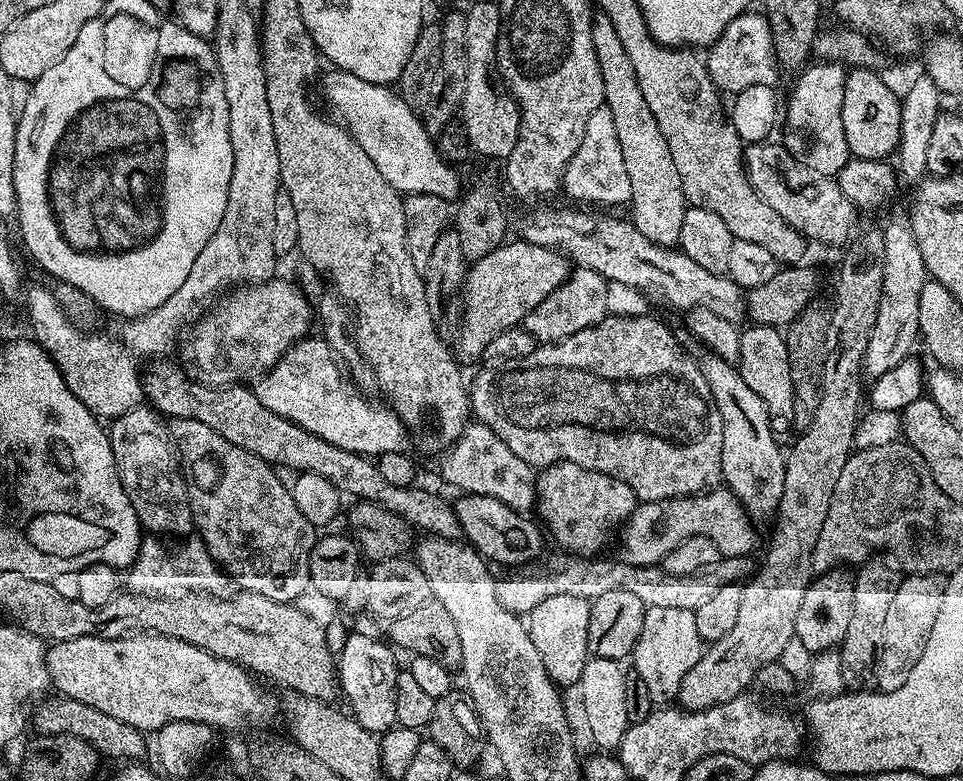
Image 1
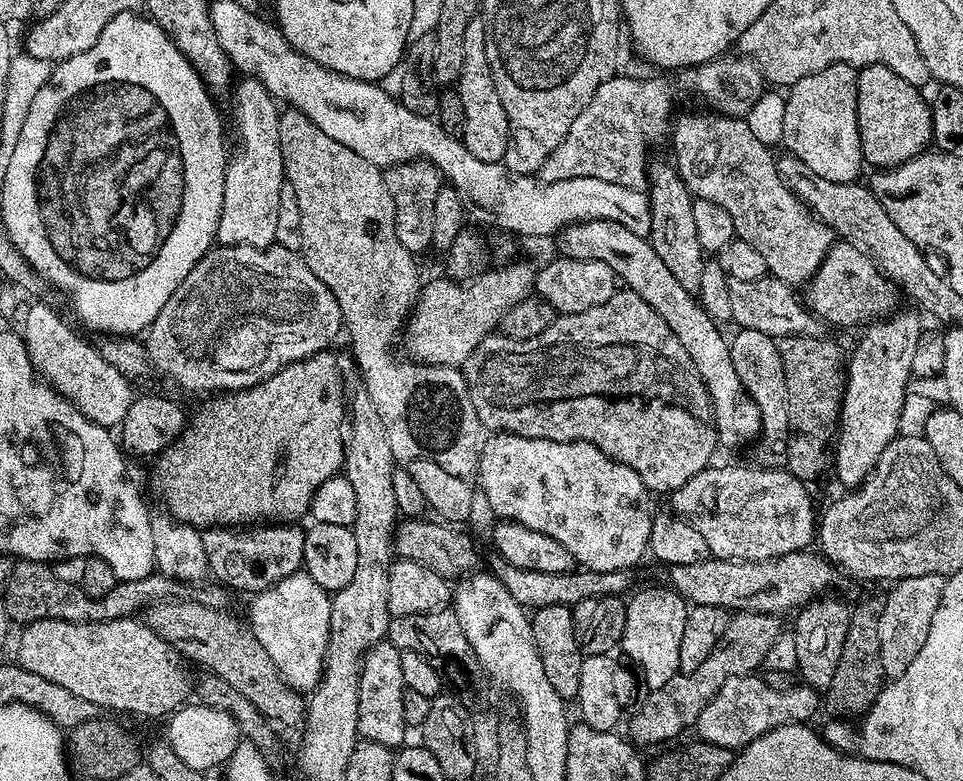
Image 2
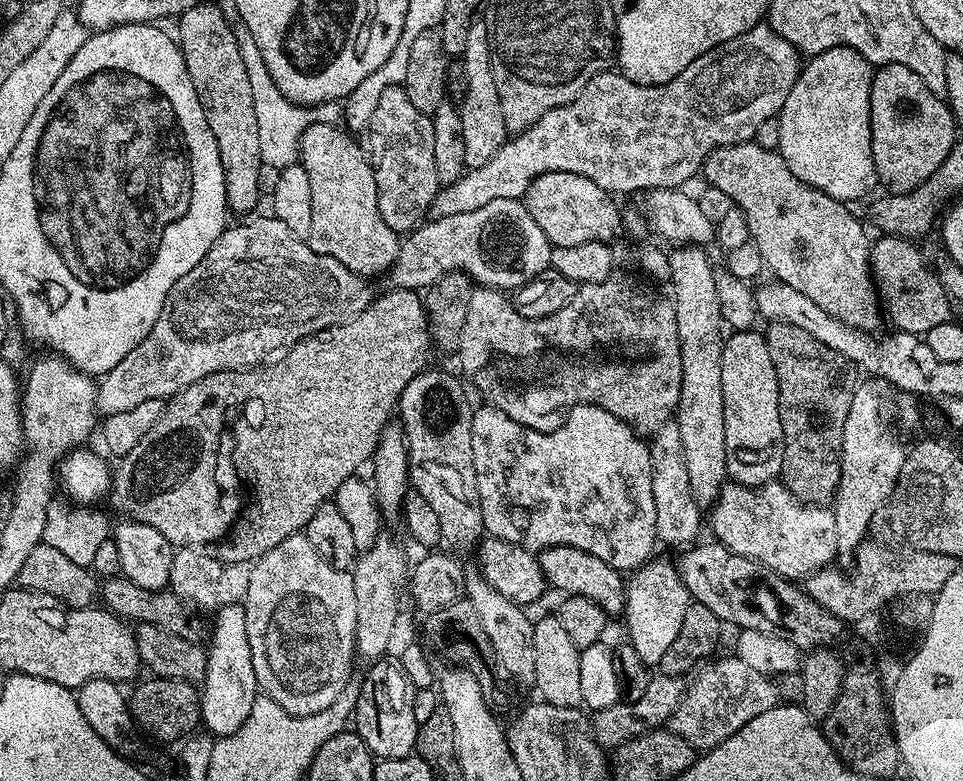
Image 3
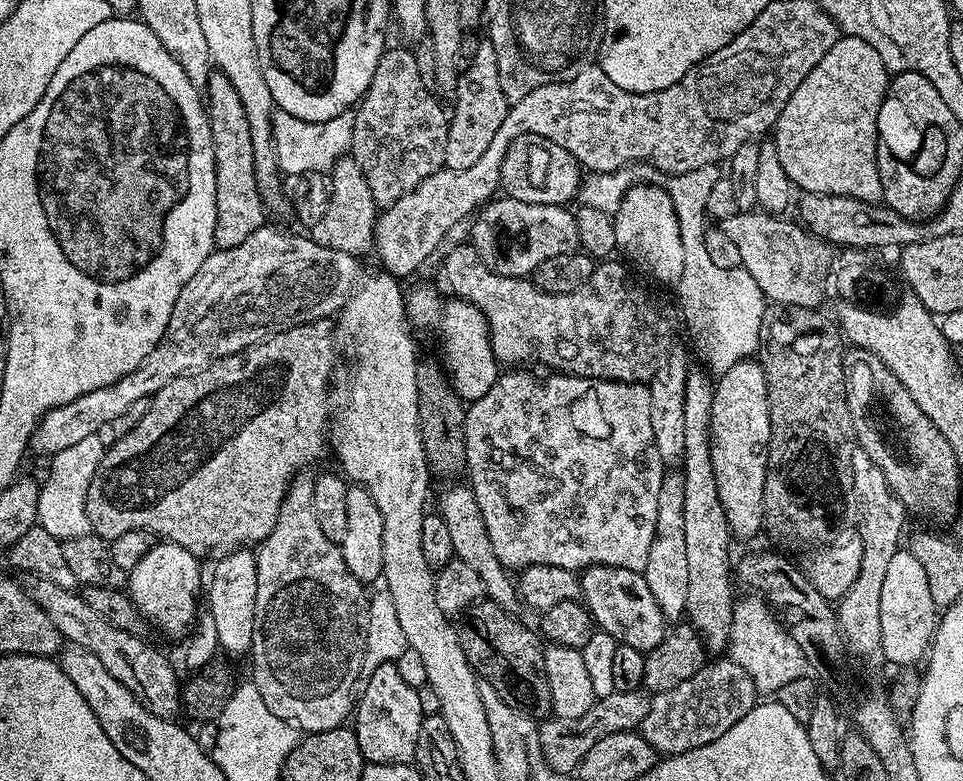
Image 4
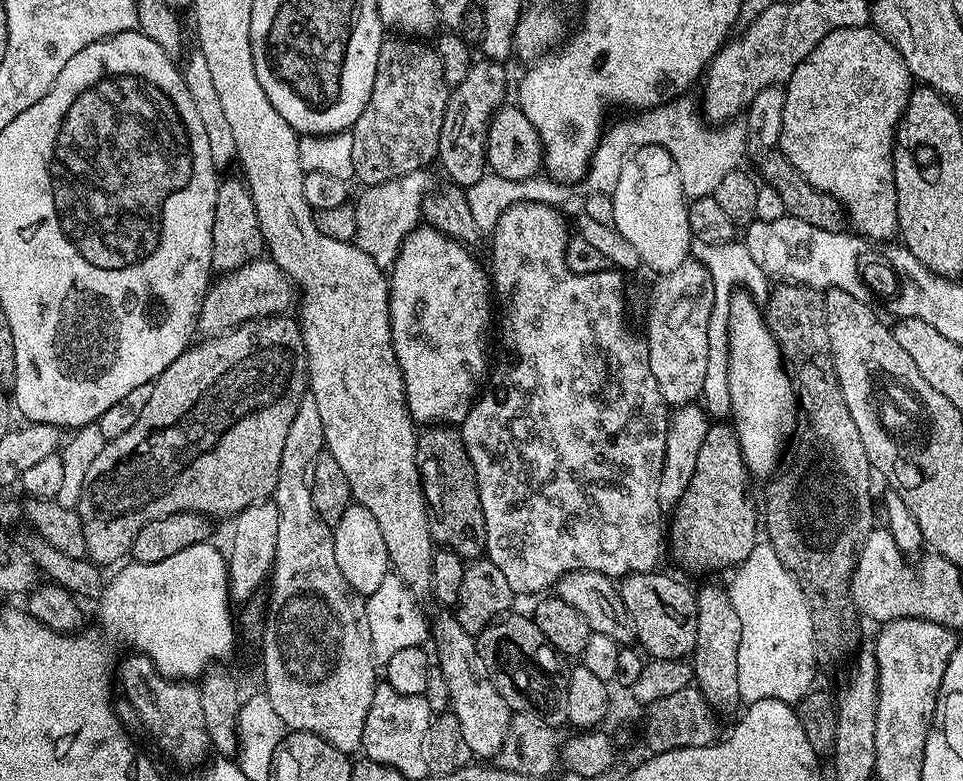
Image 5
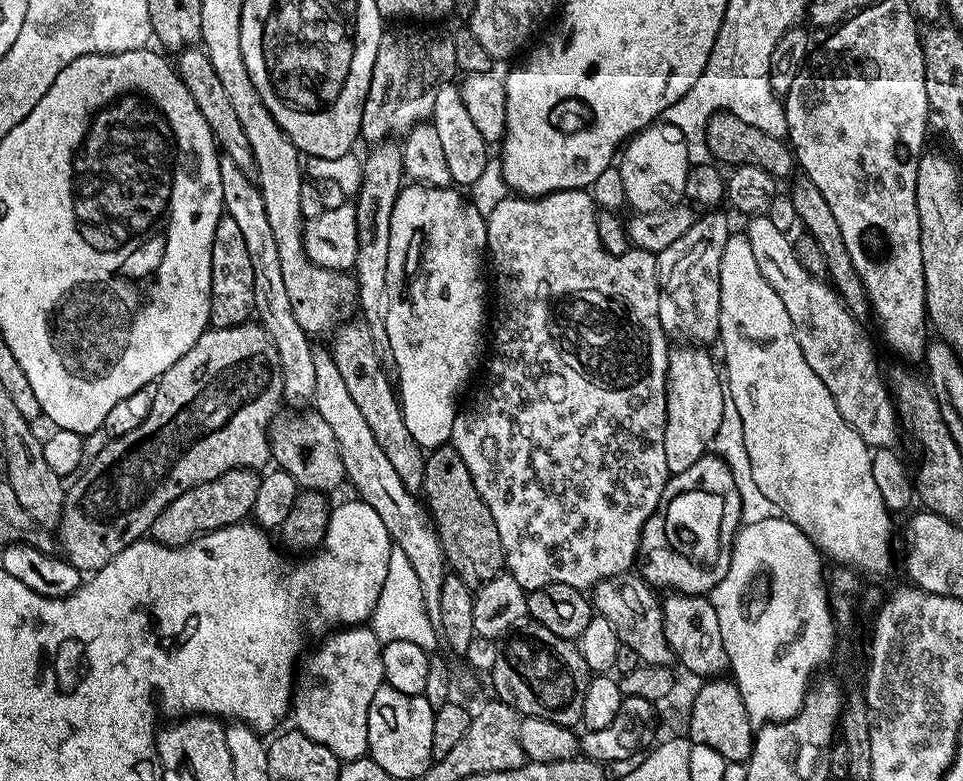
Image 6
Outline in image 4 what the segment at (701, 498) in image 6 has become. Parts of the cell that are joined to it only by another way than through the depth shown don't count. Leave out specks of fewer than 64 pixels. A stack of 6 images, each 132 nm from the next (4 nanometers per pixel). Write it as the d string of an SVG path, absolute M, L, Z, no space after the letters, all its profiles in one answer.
M759 359L738 361L714 384L714 406L710 414L710 462L714 466L714 482L718 482L718 498L722 498L722 510L726 510L728 529L737 541L748 540L765 527L764 491L770 450L770 406L766 394L766 374Z

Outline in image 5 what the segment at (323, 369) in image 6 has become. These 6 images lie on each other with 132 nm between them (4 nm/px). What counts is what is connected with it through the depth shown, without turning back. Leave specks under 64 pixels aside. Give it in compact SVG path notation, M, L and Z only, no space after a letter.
M451 611L440 612L433 620L431 618L430 636L434 644L436 640L434 660L446 678L446 686L450 686L450 711L458 718L458 726L462 726L466 746L470 746L473 757L495 757L508 737L514 713L488 677L476 649L476 636L458 626L458 618Z

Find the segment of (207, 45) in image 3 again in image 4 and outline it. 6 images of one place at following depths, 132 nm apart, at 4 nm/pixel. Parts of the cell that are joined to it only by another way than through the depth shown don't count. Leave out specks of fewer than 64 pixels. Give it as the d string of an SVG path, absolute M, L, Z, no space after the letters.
M213 71L206 89L206 111L208 125L214 146L214 174L216 175L216 221L214 222L214 242L217 249L239 246L254 234L254 230L265 227L266 209L258 190L258 178L254 172L254 142L250 139L250 122L246 122L246 110L230 83L221 72Z

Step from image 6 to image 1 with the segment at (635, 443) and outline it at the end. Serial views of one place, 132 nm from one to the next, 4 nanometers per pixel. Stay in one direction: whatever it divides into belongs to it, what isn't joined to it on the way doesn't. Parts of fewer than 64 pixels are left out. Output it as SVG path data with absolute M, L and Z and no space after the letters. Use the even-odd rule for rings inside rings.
M561 460L559 464L551 464L549 468L543 469L536 476L536 502L535 507L540 508L542 515L548 519L548 528L552 536L561 544L563 551L568 554L575 554L585 558L592 558L597 555L600 548L600 535L607 528L619 525L628 519L637 508L638 501L632 488L626 486L626 482L610 478L601 472L586 470L581 464L571 464ZM654 606L645 611L642 618L642 634L630 657L634 670L646 682L653 705L664 706L675 701L680 694L682 678L690 674L694 662L698 662L705 651L705 641L698 634L698 622L694 612L673 610L666 606Z

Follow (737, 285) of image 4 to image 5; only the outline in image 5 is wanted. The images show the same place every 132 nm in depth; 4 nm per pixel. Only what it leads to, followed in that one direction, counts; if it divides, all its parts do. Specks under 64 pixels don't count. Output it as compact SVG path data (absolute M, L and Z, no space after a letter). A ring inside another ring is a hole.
M680 103L661 104L647 109L634 120L614 125L609 132L607 129L599 137L596 149L600 151L600 156L612 156L612 164L620 164L620 156L624 156L624 152L628 152L632 144L639 144L640 147L646 147L648 144L664 147L679 165L685 197L711 196L715 193L718 182L726 178L726 174L737 171L743 165L740 163L748 152L747 130L740 122L709 126L697 109L696 113L690 105ZM735 241L734 246L734 261L722 258L718 264L709 266L708 274L712 277L713 292L715 294L715 302L712 304L712 312L710 316L710 324L707 327L707 338L709 339L709 357L707 358L706 377L703 383L701 392L702 400L705 400L705 411L711 417L718 420L727 419L731 415L732 403L730 402L729 392L729 364L728 364L728 324L730 302L736 290L733 282L740 284L738 286L746 287L747 289L762 290L767 289L767 279L764 271L754 262L753 255L750 254L749 248L743 244L743 241Z

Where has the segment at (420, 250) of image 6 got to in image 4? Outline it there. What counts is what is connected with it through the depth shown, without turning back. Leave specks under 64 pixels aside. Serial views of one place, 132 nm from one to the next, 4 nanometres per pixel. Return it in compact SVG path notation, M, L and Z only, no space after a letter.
M416 288L406 296L408 319L413 329L429 328L440 339L444 351L442 367L448 373L461 400L471 402L482 398L490 386L494 386L498 375L498 361L492 353L488 323L484 315L468 300L447 298L443 300L436 288Z

